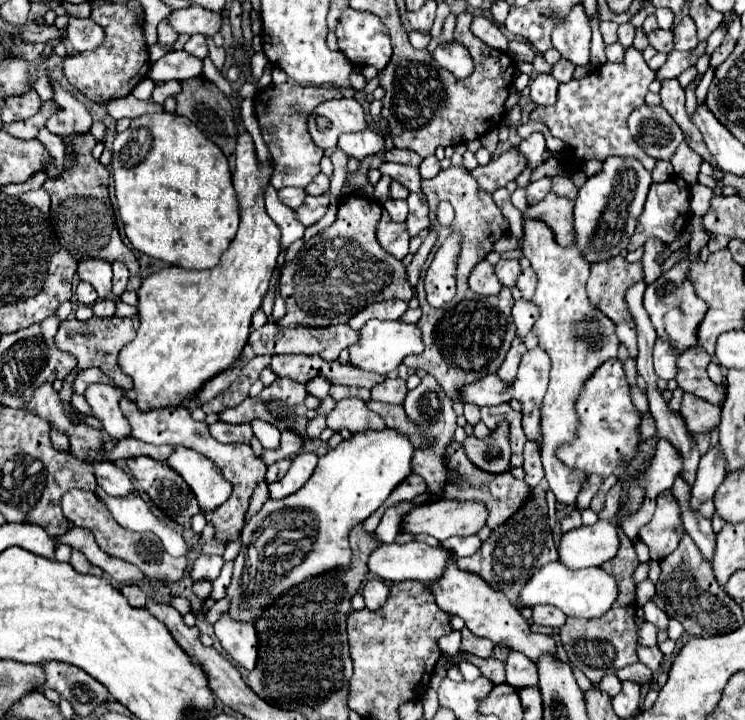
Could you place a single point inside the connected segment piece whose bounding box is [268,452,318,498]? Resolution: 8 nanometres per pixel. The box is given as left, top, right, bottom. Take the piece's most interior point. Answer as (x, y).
(303, 465)

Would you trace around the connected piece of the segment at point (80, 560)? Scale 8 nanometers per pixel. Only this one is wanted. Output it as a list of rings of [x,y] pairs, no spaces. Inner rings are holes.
[[[72,550],[72,560],[70,560],[70,564],[74,566],[74,570],[78,570],[78,572],[82,572],[82,574],[96,574],[96,576],[102,574],[100,568],[88,564],[86,556],[84,556],[82,552],[76,552],[76,550]]]

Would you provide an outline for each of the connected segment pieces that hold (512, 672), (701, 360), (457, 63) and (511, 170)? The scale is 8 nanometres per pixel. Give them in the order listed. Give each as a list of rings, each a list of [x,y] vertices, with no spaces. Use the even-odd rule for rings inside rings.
[[[508,650],[506,658],[506,682],[514,688],[526,688],[538,684],[536,664],[522,652]]]
[[[692,346],[684,352],[678,354],[678,372],[676,372],[676,382],[684,392],[690,392],[702,400],[708,400],[710,404],[720,406],[724,402],[724,388],[718,386],[708,378],[706,366],[710,362],[710,356],[700,348]]]
[[[452,44],[452,46],[438,46],[434,50],[434,60],[446,68],[448,72],[452,72],[456,78],[466,78],[472,74],[472,58],[468,54],[468,50],[460,44]]]
[[[516,148],[504,152],[500,158],[492,160],[486,166],[478,166],[472,170],[472,178],[476,178],[480,190],[492,194],[498,188],[504,188],[510,180],[514,180],[526,166],[526,160],[518,154]]]

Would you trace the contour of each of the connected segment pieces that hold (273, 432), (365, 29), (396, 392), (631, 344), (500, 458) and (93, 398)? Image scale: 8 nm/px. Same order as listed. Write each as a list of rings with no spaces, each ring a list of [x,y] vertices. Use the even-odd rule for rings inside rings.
[[[254,418],[250,422],[254,434],[258,436],[258,440],[264,444],[264,448],[278,448],[280,444],[280,432],[276,428],[272,428],[272,424],[260,420],[260,418]]]
[[[346,8],[336,26],[338,46],[354,66],[374,66],[382,72],[392,58],[390,36],[372,12]]]
[[[386,378],[384,382],[372,388],[372,400],[388,402],[388,404],[402,404],[406,398],[406,380],[402,378]]]
[[[632,320],[620,322],[616,326],[616,334],[618,334],[620,342],[628,348],[630,358],[636,358],[636,328],[632,328]]]
[[[502,422],[492,434],[484,440],[478,440],[476,436],[468,436],[464,440],[466,456],[476,464],[480,470],[486,472],[504,472],[510,468],[510,424]]]
[[[90,384],[84,392],[84,398],[90,404],[92,414],[102,422],[104,430],[116,440],[128,436],[128,420],[124,420],[118,406],[122,396],[134,398],[134,392],[110,384]]]

